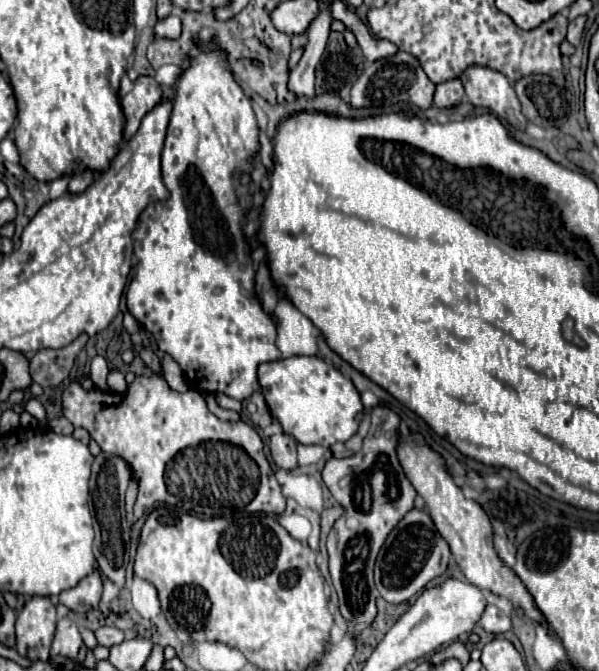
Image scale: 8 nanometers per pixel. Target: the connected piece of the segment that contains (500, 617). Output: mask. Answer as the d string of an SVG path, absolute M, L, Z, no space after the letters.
M487 605L485 611L483 611L483 615L481 615L481 619L479 619L479 627L485 629L487 633L497 635L497 633L509 631L509 629L511 629L511 621L509 621L509 617L507 617L503 611L499 611L495 605Z

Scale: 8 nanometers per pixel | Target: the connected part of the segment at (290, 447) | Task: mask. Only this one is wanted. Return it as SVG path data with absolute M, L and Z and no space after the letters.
M285 433L273 435L271 443L269 443L269 451L271 451L271 457L279 469L293 471L299 467L299 463L297 463L297 441L291 435L285 435Z

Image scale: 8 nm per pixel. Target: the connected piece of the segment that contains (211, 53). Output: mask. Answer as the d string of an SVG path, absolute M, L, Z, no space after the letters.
M209 39L197 43L197 47L199 53L189 57L189 67L183 69L175 83L173 111L161 157L163 183L171 195L163 209L143 211L133 233L137 273L127 289L127 309L141 327L155 337L157 347L179 363L191 387L209 393L225 393L243 401L259 389L257 367L281 357L275 347L275 321L261 311L253 295L253 263L245 251L239 227L243 211L237 197L249 197L249 191L239 185L239 179L231 177L233 171L241 175L253 169L247 159L259 149L259 127L251 101L235 81L227 55L217 41Z

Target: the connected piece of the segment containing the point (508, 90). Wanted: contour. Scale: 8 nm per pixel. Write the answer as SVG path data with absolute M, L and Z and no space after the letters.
M471 65L461 73L459 79L465 87L469 103L475 107L487 107L503 119L507 119L507 111L513 111L513 119L517 121L515 127L525 129L527 121L521 113L521 103L503 73L483 65Z

